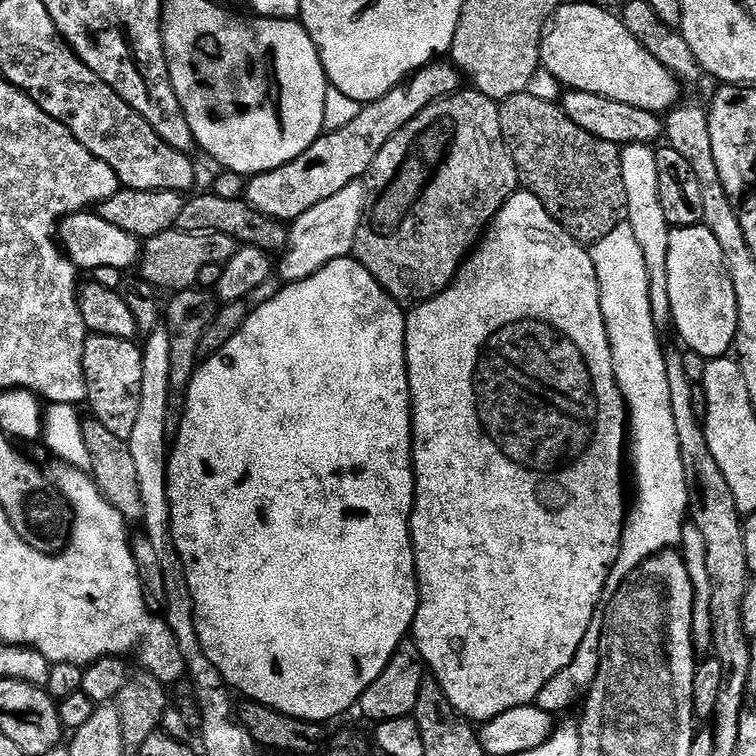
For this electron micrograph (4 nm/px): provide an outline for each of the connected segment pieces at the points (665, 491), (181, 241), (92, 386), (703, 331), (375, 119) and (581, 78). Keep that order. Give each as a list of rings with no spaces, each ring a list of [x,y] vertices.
[[[628,223],[618,225],[616,230],[607,234],[606,238],[602,238],[598,243],[591,245],[592,261],[594,262],[594,270],[598,274],[598,290],[600,291],[600,301],[602,302],[602,318],[606,322],[606,334],[610,342],[610,350],[612,351],[612,361],[614,362],[614,374],[616,375],[616,385],[620,388],[620,392],[624,396],[624,405],[628,407],[628,431],[627,439],[630,441],[630,476],[636,479],[636,501],[631,501],[630,511],[626,516],[624,525],[624,534],[620,538],[620,553],[616,556],[616,561],[612,564],[610,580],[613,585],[619,586],[624,583],[625,578],[632,573],[641,562],[646,559],[655,557],[657,554],[664,554],[667,548],[675,549],[682,538],[682,530],[686,521],[689,519],[688,511],[688,491],[686,490],[686,474],[682,470],[682,454],[678,451],[678,430],[674,430],[674,410],[670,410],[670,382],[666,382],[666,362],[664,361],[666,352],[665,349],[660,349],[660,336],[656,323],[654,322],[654,314],[650,306],[650,278],[646,278],[646,261],[642,259],[642,249],[638,247],[638,241],[634,239],[634,230],[630,230]]]
[[[175,227],[143,241],[138,272],[146,282],[152,284],[153,288],[157,290],[165,288],[168,294],[175,294],[191,289],[197,283],[195,280],[207,268],[215,269],[217,266],[223,266],[230,258],[234,258],[237,247],[237,240],[230,238],[230,234],[181,232]]]
[[[89,335],[84,342],[84,370],[82,384],[86,389],[86,404],[92,407],[91,419],[102,422],[114,438],[128,440],[134,434],[134,426],[138,426],[138,410],[142,406],[142,370],[144,369],[144,353],[136,340],[122,338],[106,338]]]
[[[695,224],[694,226],[686,226],[685,228],[672,228],[670,234],[670,258],[666,258],[666,274],[668,275],[668,285],[670,286],[670,310],[672,311],[672,324],[678,335],[684,339],[683,347],[685,349],[698,353],[699,356],[705,358],[724,358],[733,351],[736,343],[736,327],[738,326],[738,302],[734,298],[734,286],[728,277],[726,270],[726,262],[722,254],[722,246],[718,246],[718,238],[714,238],[714,234],[710,234],[710,230],[705,224]]]
[[[433,62],[426,65],[419,72],[412,73],[403,84],[394,86],[394,90],[390,90],[382,98],[378,98],[372,104],[363,105],[354,122],[350,122],[348,126],[343,126],[340,130],[325,131],[301,156],[294,158],[294,162],[286,162],[286,166],[275,168],[269,172],[256,173],[247,181],[246,199],[249,206],[255,212],[261,212],[263,216],[269,216],[281,222],[291,222],[302,214],[306,214],[306,210],[318,206],[318,202],[326,202],[326,198],[338,194],[338,190],[343,190],[345,186],[363,181],[374,158],[378,158],[378,150],[382,150],[382,146],[386,146],[386,142],[390,142],[390,138],[394,134],[398,134],[398,130],[402,130],[402,126],[406,126],[406,122],[418,118],[418,114],[422,114],[422,110],[426,110],[426,106],[439,100],[445,100],[448,96],[454,96],[461,91],[461,73],[451,63],[440,63],[444,62]]]
[[[591,2],[561,3],[540,42],[540,63],[543,71],[554,74],[565,89],[614,98],[614,102],[638,106],[638,110],[664,114],[682,100],[681,81],[626,30],[615,11],[599,8]]]

